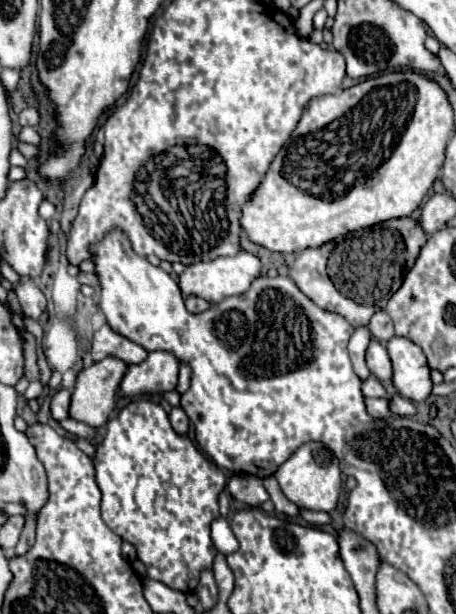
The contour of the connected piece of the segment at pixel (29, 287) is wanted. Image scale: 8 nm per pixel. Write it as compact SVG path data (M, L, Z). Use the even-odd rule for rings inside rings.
M20 278L20 286L16 288L22 312L34 320L40 320L40 316L46 310L46 298L36 286L36 280L32 278Z

